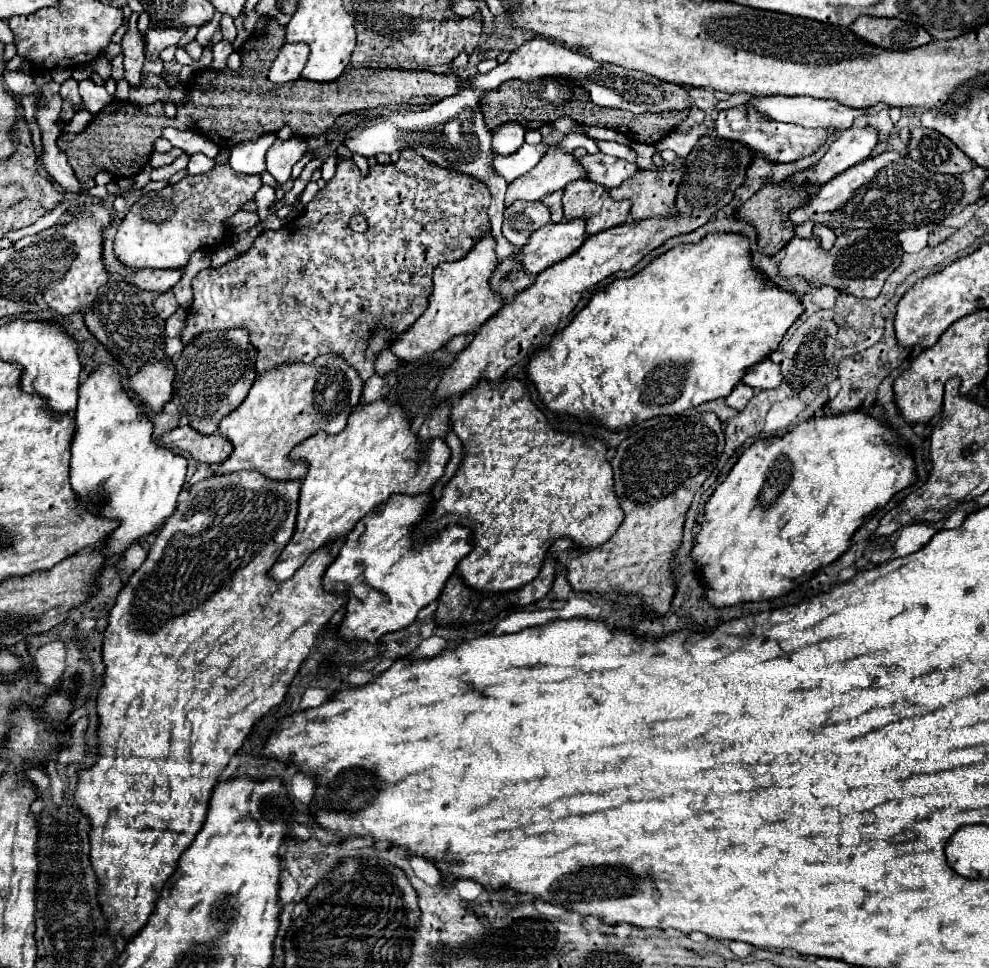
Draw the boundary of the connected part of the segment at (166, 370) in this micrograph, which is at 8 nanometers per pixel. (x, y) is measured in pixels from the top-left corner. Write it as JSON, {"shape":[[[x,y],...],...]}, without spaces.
{"shape":[[[161,358],[155,360],[153,364],[143,366],[129,380],[129,388],[139,396],[139,400],[147,408],[159,412],[173,398],[173,378],[175,378],[175,368],[171,360]]]}

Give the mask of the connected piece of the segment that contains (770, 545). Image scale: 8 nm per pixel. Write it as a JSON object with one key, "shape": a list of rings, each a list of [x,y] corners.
{"shape":[[[863,412],[811,418],[791,432],[757,440],[749,446],[729,476],[705,504],[701,532],[693,540],[691,558],[705,588],[705,600],[713,608],[741,602],[771,600],[791,592],[813,572],[835,562],[847,548],[859,526],[881,510],[899,490],[915,480],[913,458],[905,454],[893,432]]]}

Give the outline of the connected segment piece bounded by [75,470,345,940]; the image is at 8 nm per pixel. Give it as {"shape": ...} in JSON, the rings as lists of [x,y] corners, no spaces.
{"shape":[[[257,470],[251,472],[237,472],[231,476],[211,476],[205,478],[189,488],[189,498],[181,504],[177,504],[175,512],[167,518],[165,526],[159,530],[153,546],[149,548],[149,556],[143,562],[143,566],[129,578],[129,582],[123,586],[123,590],[117,596],[117,602],[109,614],[109,626],[103,632],[103,646],[101,656],[105,664],[105,676],[103,686],[97,696],[97,714],[99,714],[99,728],[97,728],[97,760],[91,768],[79,770],[77,778],[77,790],[75,790],[75,804],[77,810],[89,818],[91,832],[89,832],[89,844],[91,844],[91,866],[99,880],[99,892],[97,900],[101,906],[101,912],[107,920],[107,936],[109,938],[123,938],[131,940],[141,932],[141,928],[147,924],[149,916],[157,908],[157,900],[161,896],[161,890],[167,882],[167,878],[173,874],[179,856],[191,846],[197,832],[201,830],[207,814],[207,804],[213,792],[213,786],[219,778],[219,774],[225,770],[231,756],[241,748],[243,740],[251,732],[253,724],[265,716],[271,708],[275,708],[291,680],[295,678],[299,664],[307,658],[315,636],[323,624],[329,622],[329,618],[345,604],[345,598],[327,594],[321,586],[321,576],[331,564],[329,548],[313,552],[313,556],[307,558],[307,562],[285,582],[275,582],[267,576],[271,566],[277,562],[281,550],[289,542],[295,530],[295,516],[297,516],[297,500],[299,500],[299,482],[273,482],[261,476]]]}

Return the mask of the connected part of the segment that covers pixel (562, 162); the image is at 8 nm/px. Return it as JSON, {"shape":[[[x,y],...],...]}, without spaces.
{"shape":[[[549,144],[545,156],[539,160],[539,164],[529,170],[525,176],[513,180],[509,184],[505,204],[511,204],[513,200],[525,198],[525,200],[541,200],[545,194],[563,190],[573,180],[585,180],[585,168],[581,162],[563,148]]]}

